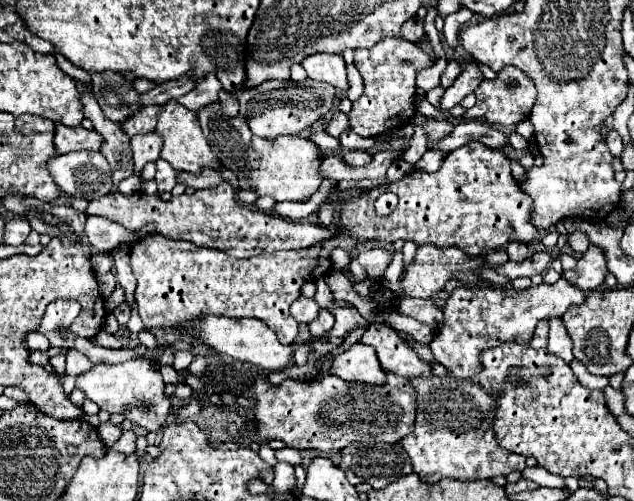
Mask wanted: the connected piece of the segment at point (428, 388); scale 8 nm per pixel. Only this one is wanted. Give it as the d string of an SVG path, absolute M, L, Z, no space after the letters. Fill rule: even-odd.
M420 377L414 379L412 385L418 393L416 427L400 443L420 479L426 483L436 483L442 477L454 477L460 481L492 479L496 475L508 475L526 467L526 457L500 449L498 441L494 439L492 421L496 401L492 401L482 387L454 377ZM514 459L520 463L518 467L514 465ZM506 467L512 471L504 471Z

